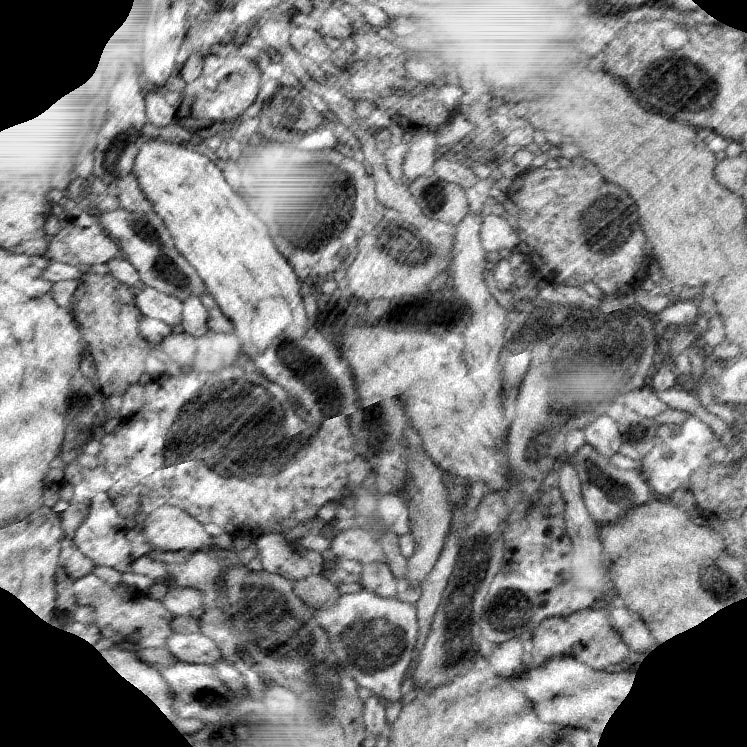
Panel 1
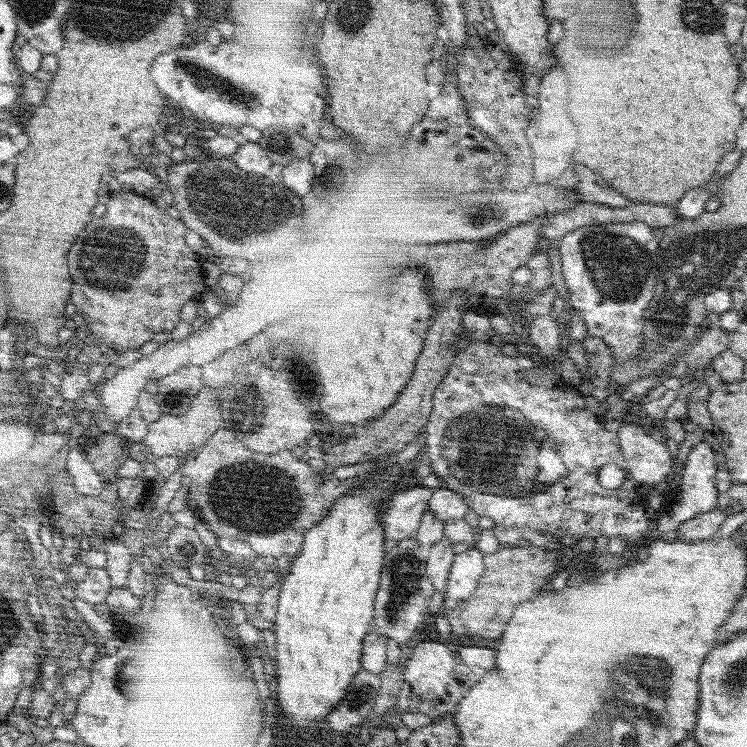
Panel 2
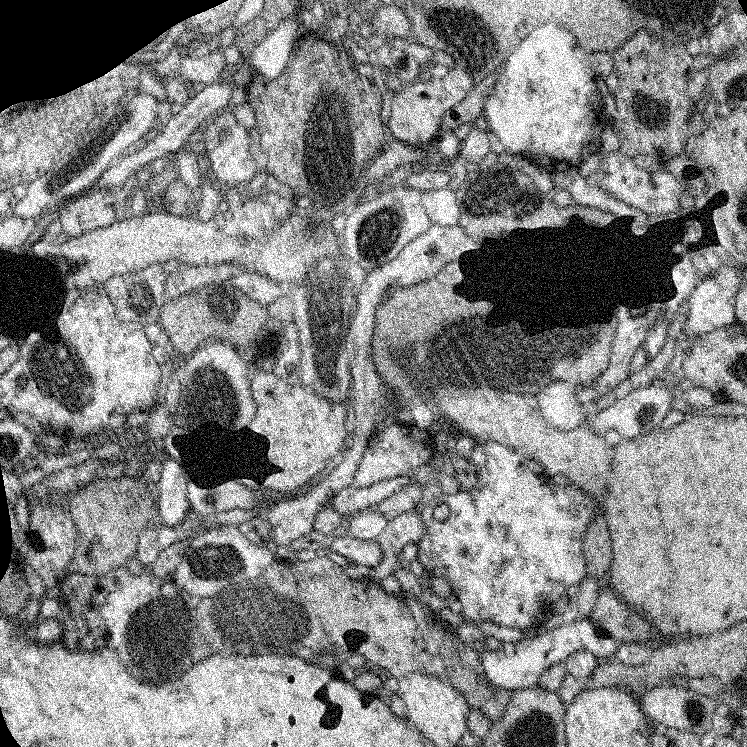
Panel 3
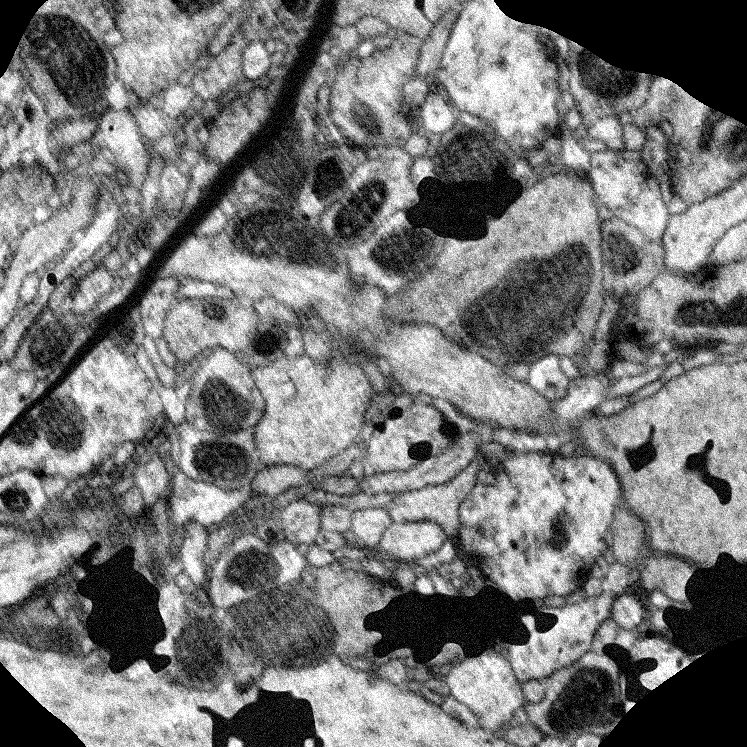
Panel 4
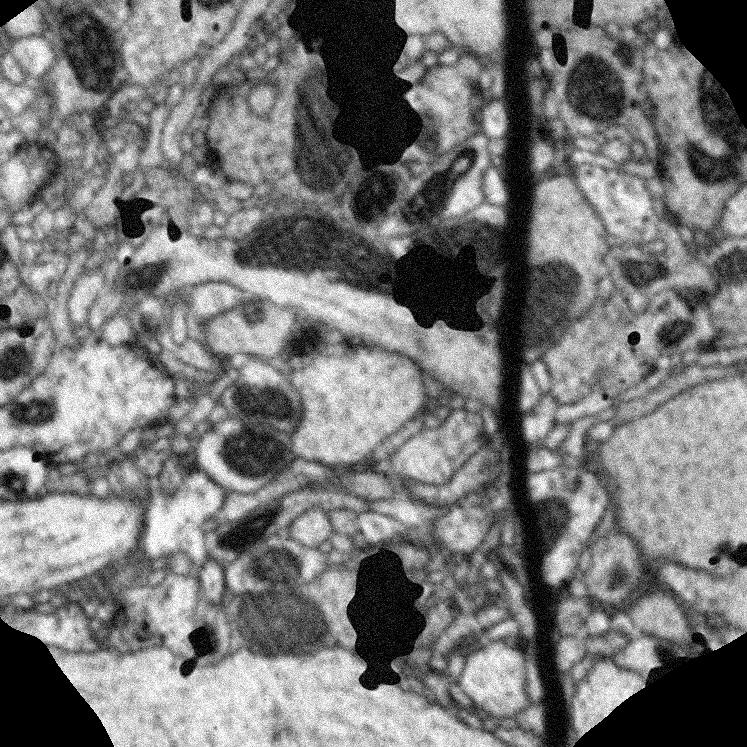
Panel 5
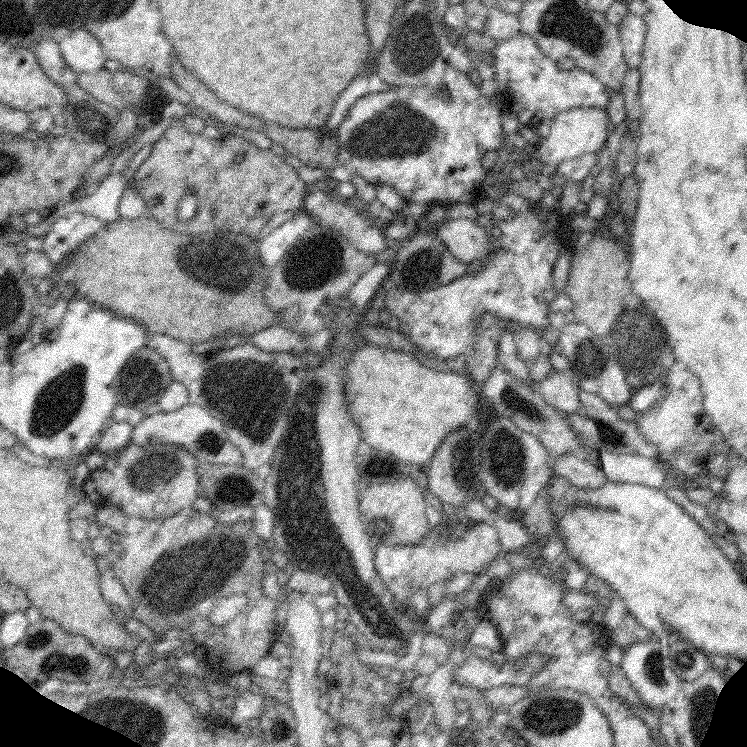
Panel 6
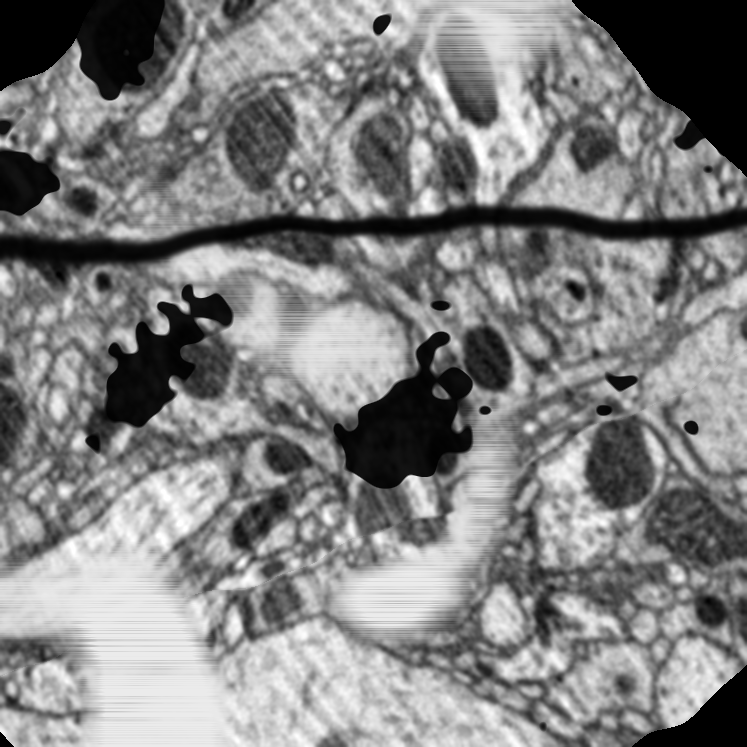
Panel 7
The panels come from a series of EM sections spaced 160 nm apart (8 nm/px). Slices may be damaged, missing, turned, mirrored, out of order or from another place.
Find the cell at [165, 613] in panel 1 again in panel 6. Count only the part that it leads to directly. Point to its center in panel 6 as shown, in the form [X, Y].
[561, 25]

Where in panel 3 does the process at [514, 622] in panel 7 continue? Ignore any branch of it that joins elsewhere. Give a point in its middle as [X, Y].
[438, 710]

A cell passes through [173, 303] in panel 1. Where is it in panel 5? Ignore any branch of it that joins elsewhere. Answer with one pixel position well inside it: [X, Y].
[313, 529]

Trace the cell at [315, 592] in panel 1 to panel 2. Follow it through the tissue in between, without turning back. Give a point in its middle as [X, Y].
[600, 358]

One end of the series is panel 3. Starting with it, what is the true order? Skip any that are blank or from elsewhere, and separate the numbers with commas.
3, 4, 5, 6, 7, 2, 1

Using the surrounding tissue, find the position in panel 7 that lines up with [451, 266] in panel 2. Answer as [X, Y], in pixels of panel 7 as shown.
[475, 352]

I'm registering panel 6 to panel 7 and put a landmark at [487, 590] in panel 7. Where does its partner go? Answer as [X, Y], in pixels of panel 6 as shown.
[543, 164]

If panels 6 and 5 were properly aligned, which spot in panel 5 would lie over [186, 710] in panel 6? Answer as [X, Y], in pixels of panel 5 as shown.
[202, 46]

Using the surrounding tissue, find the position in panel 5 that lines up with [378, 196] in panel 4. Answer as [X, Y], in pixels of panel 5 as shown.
[426, 204]

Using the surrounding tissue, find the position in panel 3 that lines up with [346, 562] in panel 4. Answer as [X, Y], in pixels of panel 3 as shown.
[320, 565]

